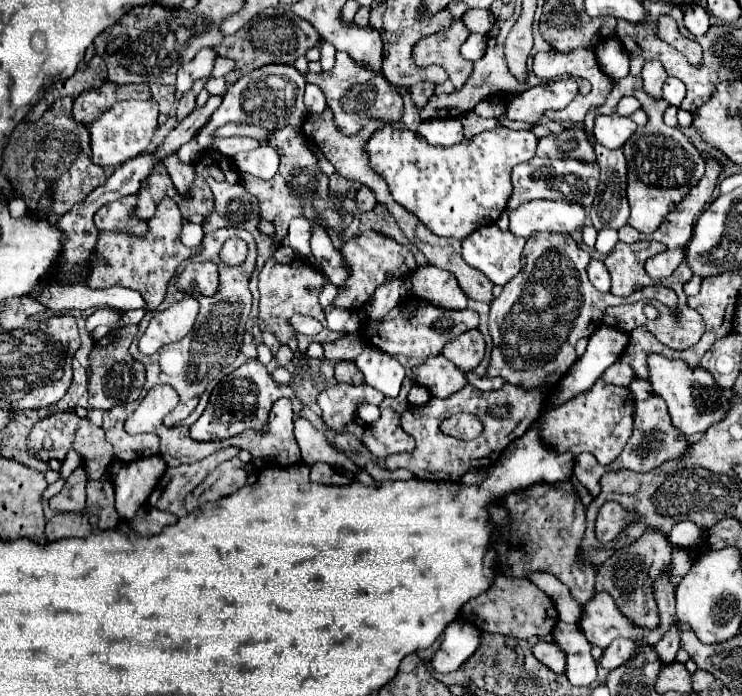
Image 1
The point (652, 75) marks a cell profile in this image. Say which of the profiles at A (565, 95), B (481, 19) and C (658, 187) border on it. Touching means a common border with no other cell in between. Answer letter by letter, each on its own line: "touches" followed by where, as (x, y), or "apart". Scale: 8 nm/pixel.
A: apart
B: apart
C: touches (650, 94)

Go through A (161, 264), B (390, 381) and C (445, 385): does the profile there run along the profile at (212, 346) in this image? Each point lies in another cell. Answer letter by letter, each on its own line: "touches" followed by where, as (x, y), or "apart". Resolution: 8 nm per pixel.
A: touches (195, 254)
B: apart
C: apart

